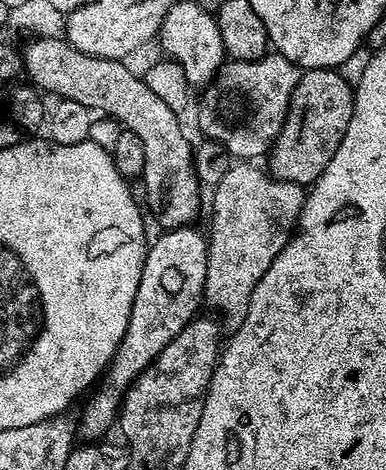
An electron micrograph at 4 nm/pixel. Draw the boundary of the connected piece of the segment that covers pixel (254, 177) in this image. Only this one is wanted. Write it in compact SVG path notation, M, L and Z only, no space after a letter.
M236 161L229 171L223 174L212 193L212 232L207 232L208 265L206 267L206 285L204 297L207 306L212 306L226 320L229 328L235 329L242 325L246 313L250 309L250 297L262 281L262 273L274 265L274 257L282 253L282 249L294 238L300 222L300 214L304 208L305 188L299 183L276 179L263 166L252 161Z

